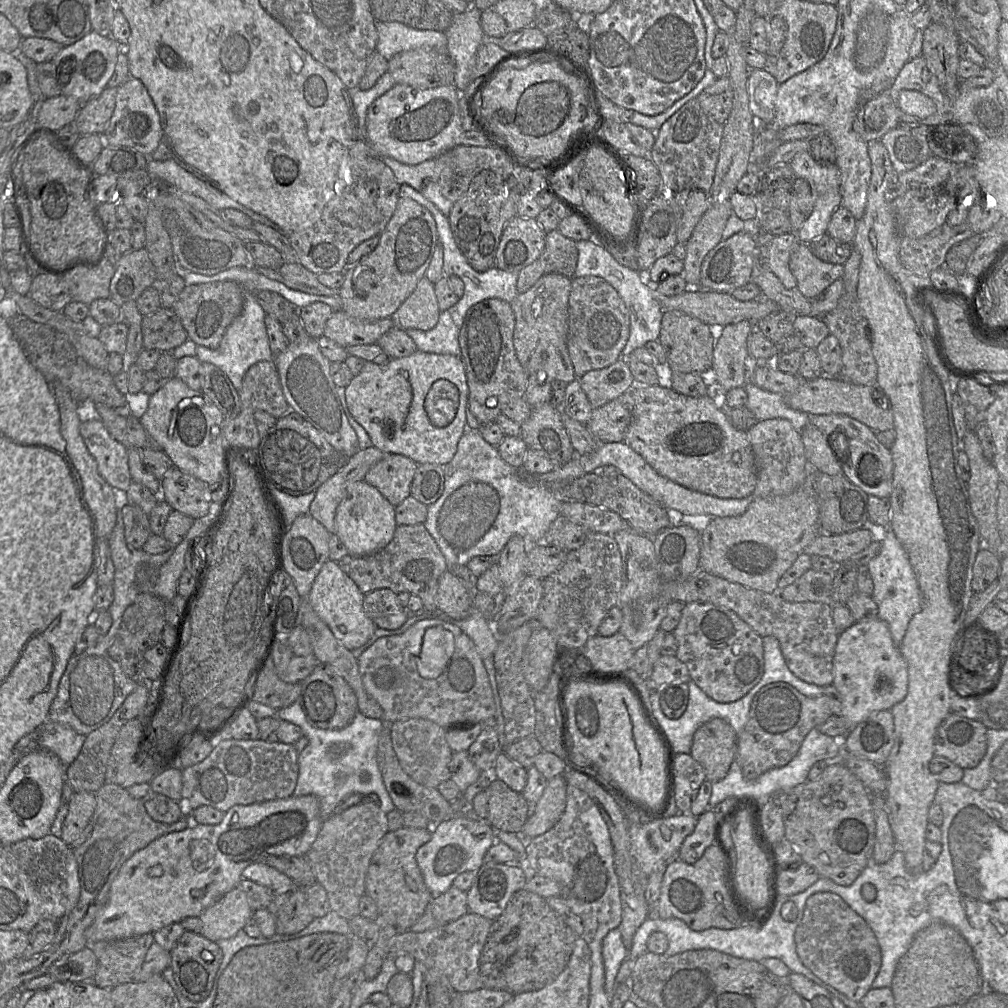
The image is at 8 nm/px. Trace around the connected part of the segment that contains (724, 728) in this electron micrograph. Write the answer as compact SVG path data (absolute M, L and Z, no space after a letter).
M712 718L693 735L690 754L704 768L706 779L723 779L737 757L738 734L721 718Z

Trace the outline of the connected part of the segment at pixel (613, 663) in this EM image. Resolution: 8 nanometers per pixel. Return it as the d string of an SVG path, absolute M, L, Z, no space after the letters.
M620 632L611 636L594 635L573 654L576 659L582 654L590 662L592 673L618 673L631 668L635 649Z

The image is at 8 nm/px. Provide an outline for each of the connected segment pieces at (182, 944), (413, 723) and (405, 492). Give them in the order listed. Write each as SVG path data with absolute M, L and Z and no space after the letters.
M184 931L170 951L170 965L174 981L184 997L193 1002L205 1000L213 987L222 961L218 944L199 933Z
M412 718L393 722L389 729L400 766L414 781L426 787L437 788L440 783L450 779L453 751L445 738L446 728L430 720Z
M385 454L365 474L364 481L375 487L394 506L411 494L418 464L399 454Z

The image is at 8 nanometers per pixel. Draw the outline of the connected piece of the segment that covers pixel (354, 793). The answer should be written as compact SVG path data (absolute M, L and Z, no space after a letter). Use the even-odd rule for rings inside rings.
M299 701L277 710L276 717L300 727L309 740L307 746L298 754L299 774L293 796L315 796L319 801L322 822L350 806L366 802L362 800L363 796L371 797L372 802L378 804L385 813L396 809L376 760L379 736L386 722L357 712L353 721L343 729L320 729L307 722ZM335 742L348 744L346 753L341 757L330 756L330 745Z

